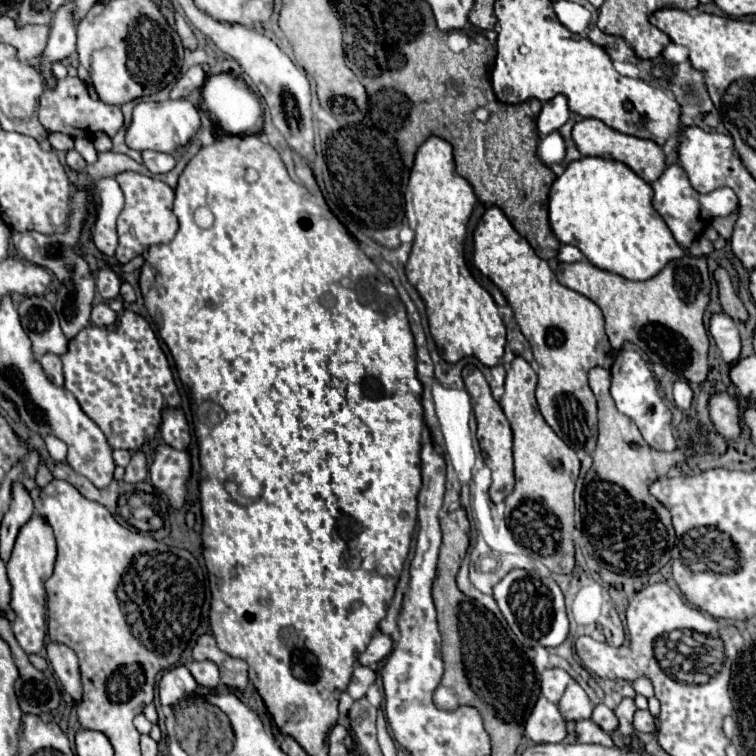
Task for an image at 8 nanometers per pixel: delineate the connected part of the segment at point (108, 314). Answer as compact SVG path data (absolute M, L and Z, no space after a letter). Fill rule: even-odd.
M106 302L96 304L92 308L92 316L90 316L92 324L96 324L96 326L112 326L116 322L116 318L118 318L118 314Z

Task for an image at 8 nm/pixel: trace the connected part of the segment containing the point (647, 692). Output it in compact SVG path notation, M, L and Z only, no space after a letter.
M646 676L636 678L636 680L632 682L632 686L634 686L636 694L642 694L642 696L646 696L646 698L654 696L654 686L652 686L652 682L650 682Z

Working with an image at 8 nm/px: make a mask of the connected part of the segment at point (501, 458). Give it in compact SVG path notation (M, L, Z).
M466 366L462 370L462 378L464 378L464 384L466 384L466 390L474 402L474 416L476 416L476 422L478 422L478 442L480 442L480 448L486 456L486 464L490 466L492 470L492 484L490 484L490 498L494 504L502 502L514 488L514 470L512 470L512 430L510 430L510 424L500 408L500 404L492 398L492 392L490 392L490 386L484 378L484 374L476 368L476 366Z

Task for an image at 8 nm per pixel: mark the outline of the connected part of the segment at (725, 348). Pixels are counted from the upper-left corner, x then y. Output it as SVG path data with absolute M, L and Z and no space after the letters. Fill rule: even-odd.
M718 312L718 314L710 316L708 328L710 328L710 334L716 340L720 352L722 352L724 362L734 364L740 358L740 336L738 336L736 322L728 314Z

